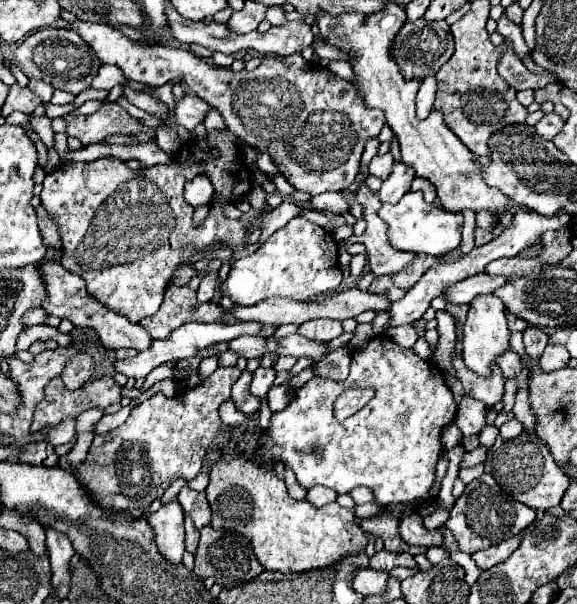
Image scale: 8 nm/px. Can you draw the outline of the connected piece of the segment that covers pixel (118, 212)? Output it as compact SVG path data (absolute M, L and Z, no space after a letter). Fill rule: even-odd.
M224 128L208 132L206 142L208 148L202 148L194 140L188 140L188 144L182 144L168 166L158 164L130 170L126 162L118 158L98 158L94 162L76 162L70 168L56 168L44 178L40 198L46 210L56 218L62 236L60 264L86 280L90 296L94 296L108 310L126 316L130 322L140 322L144 316L150 316L160 308L162 294L174 278L176 268L190 264L192 256L200 252L214 252L218 246L228 246L236 252L248 244L248 228L240 220L230 220L224 216L224 204L238 202L252 188L250 172L242 166L238 136ZM212 150L216 150L218 156L214 156ZM196 176L206 176L214 186L214 194L220 196L220 200L210 204L210 212L200 226L194 224L194 210L184 200L184 184Z

